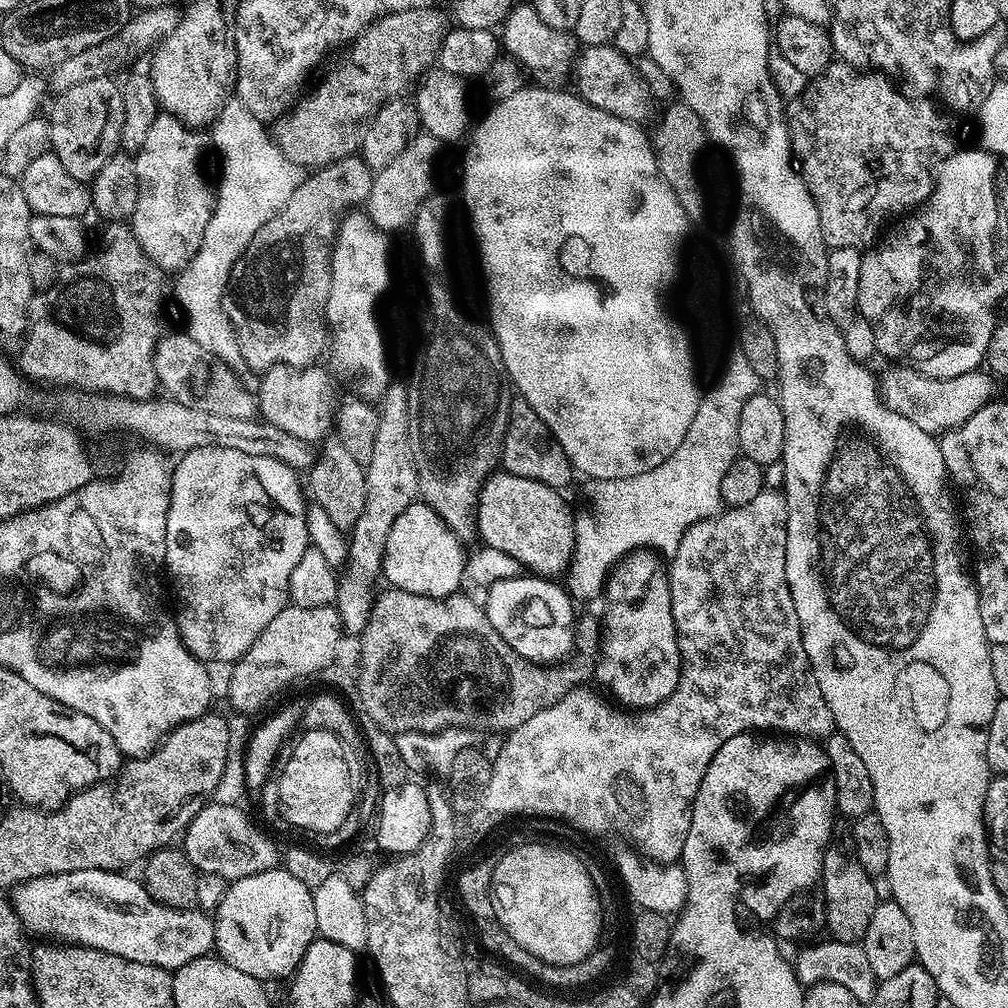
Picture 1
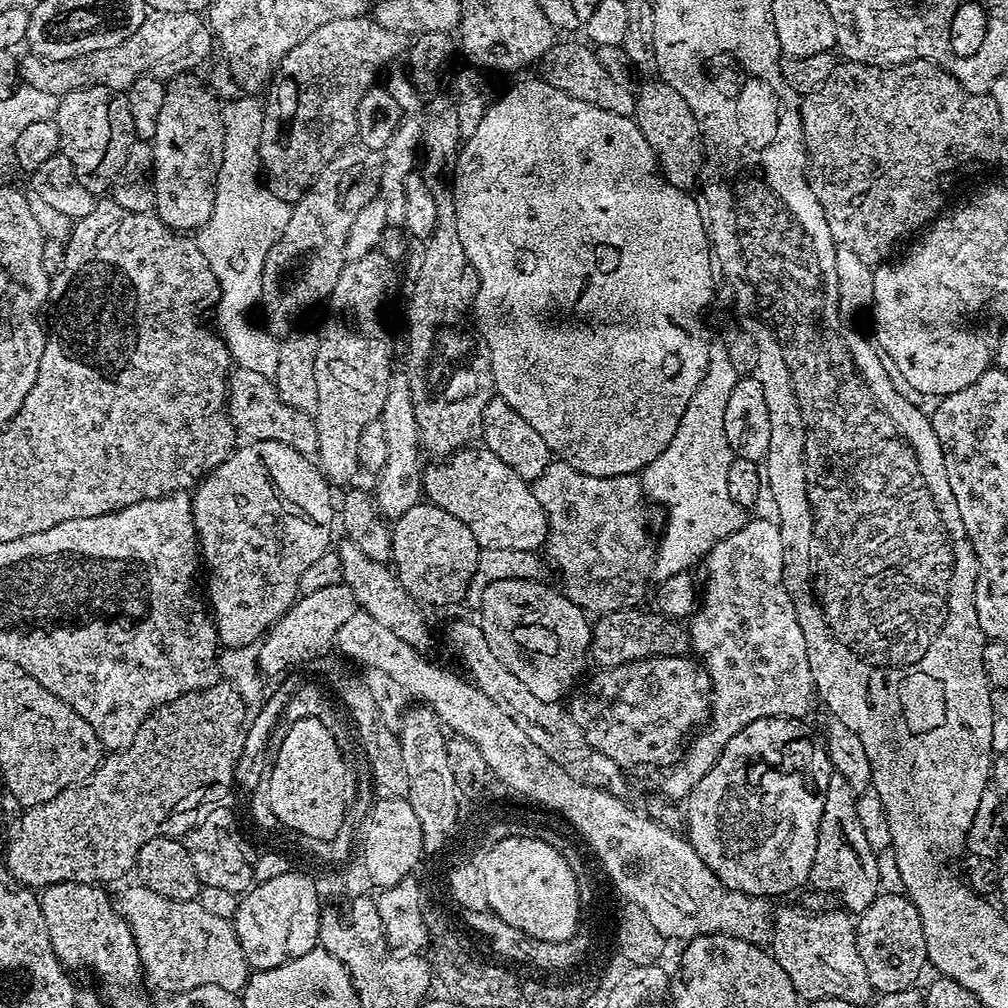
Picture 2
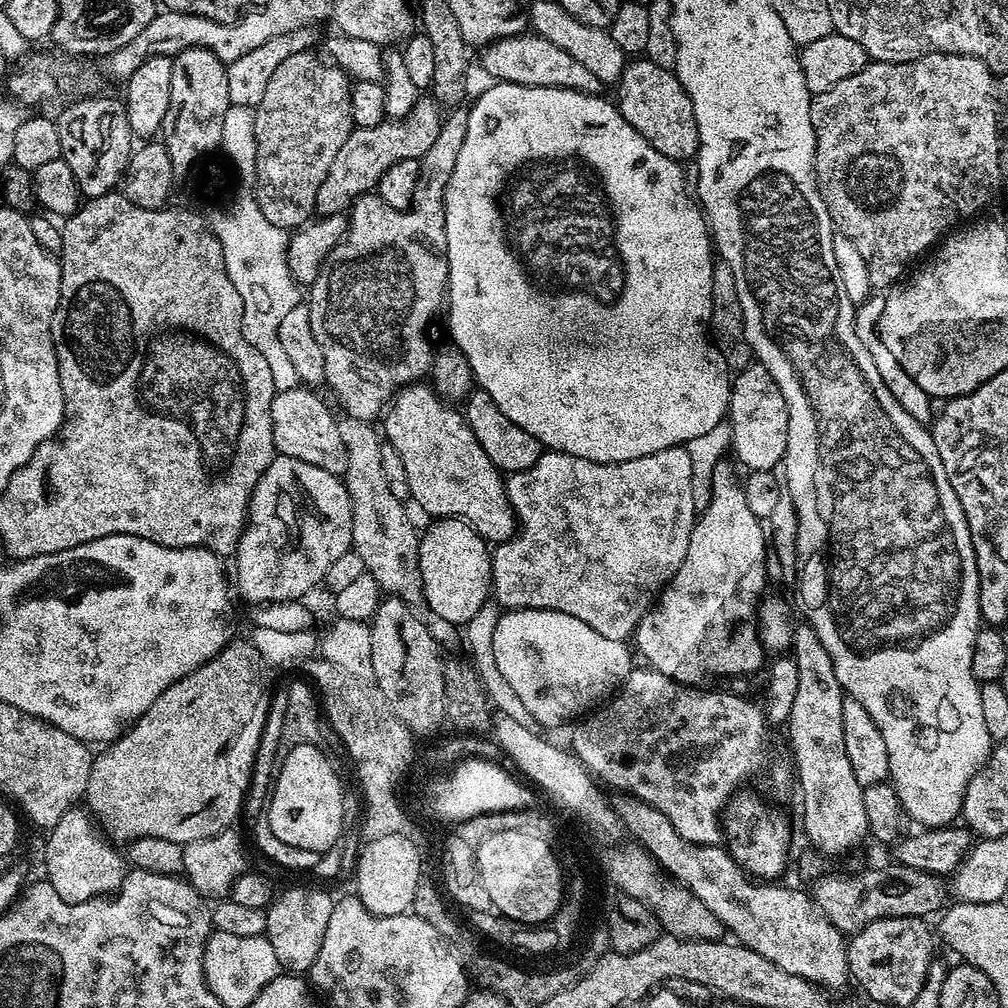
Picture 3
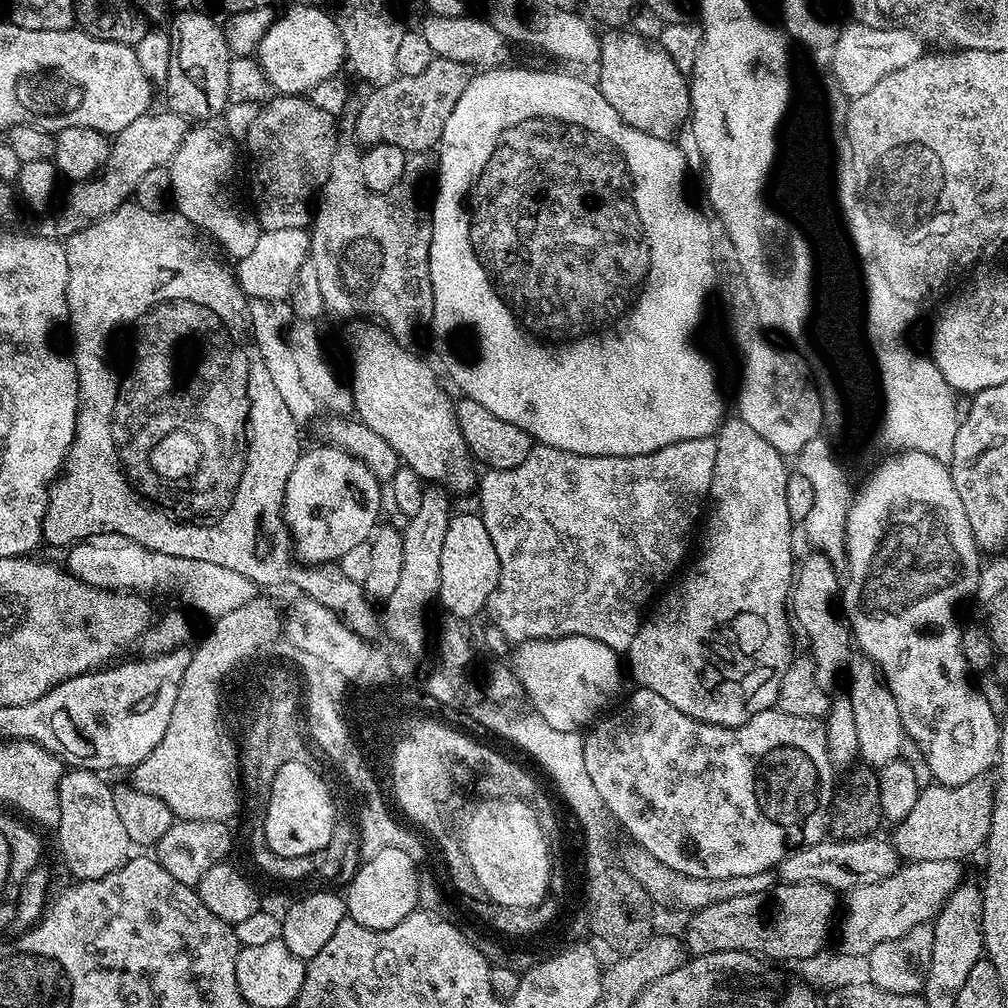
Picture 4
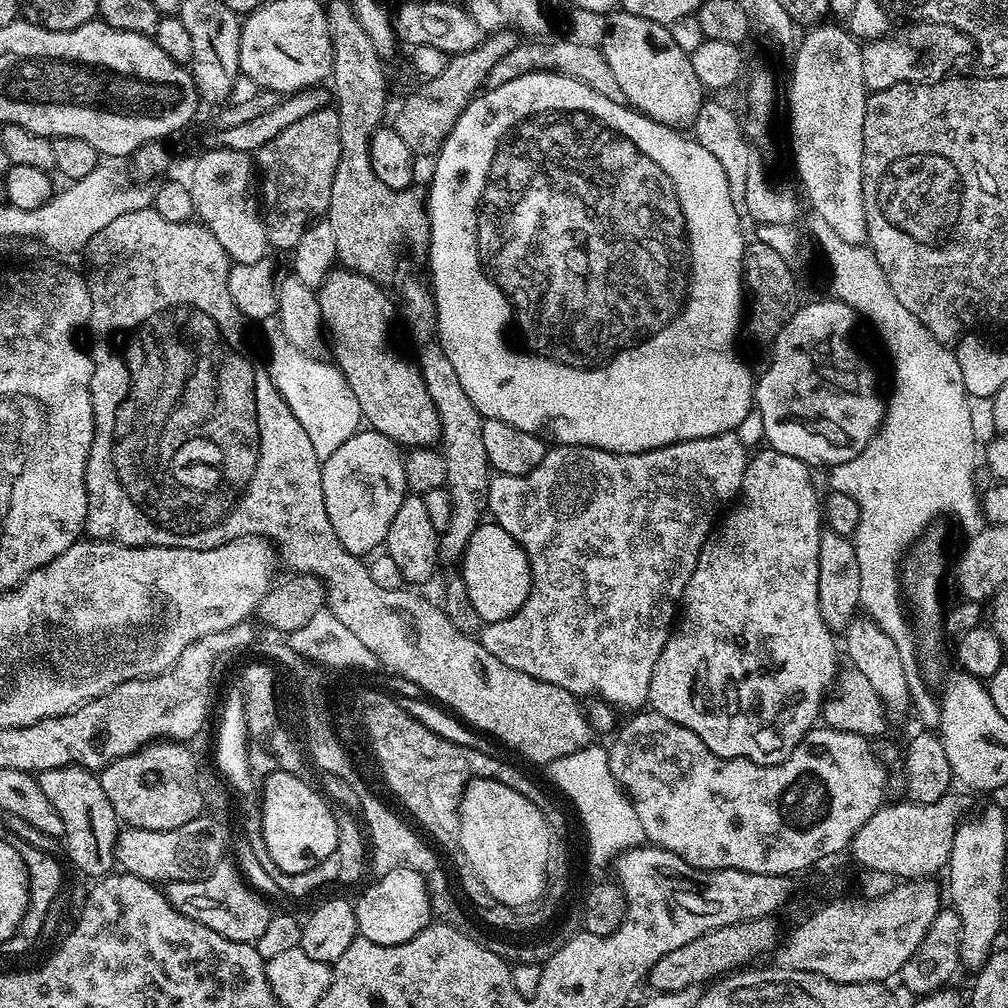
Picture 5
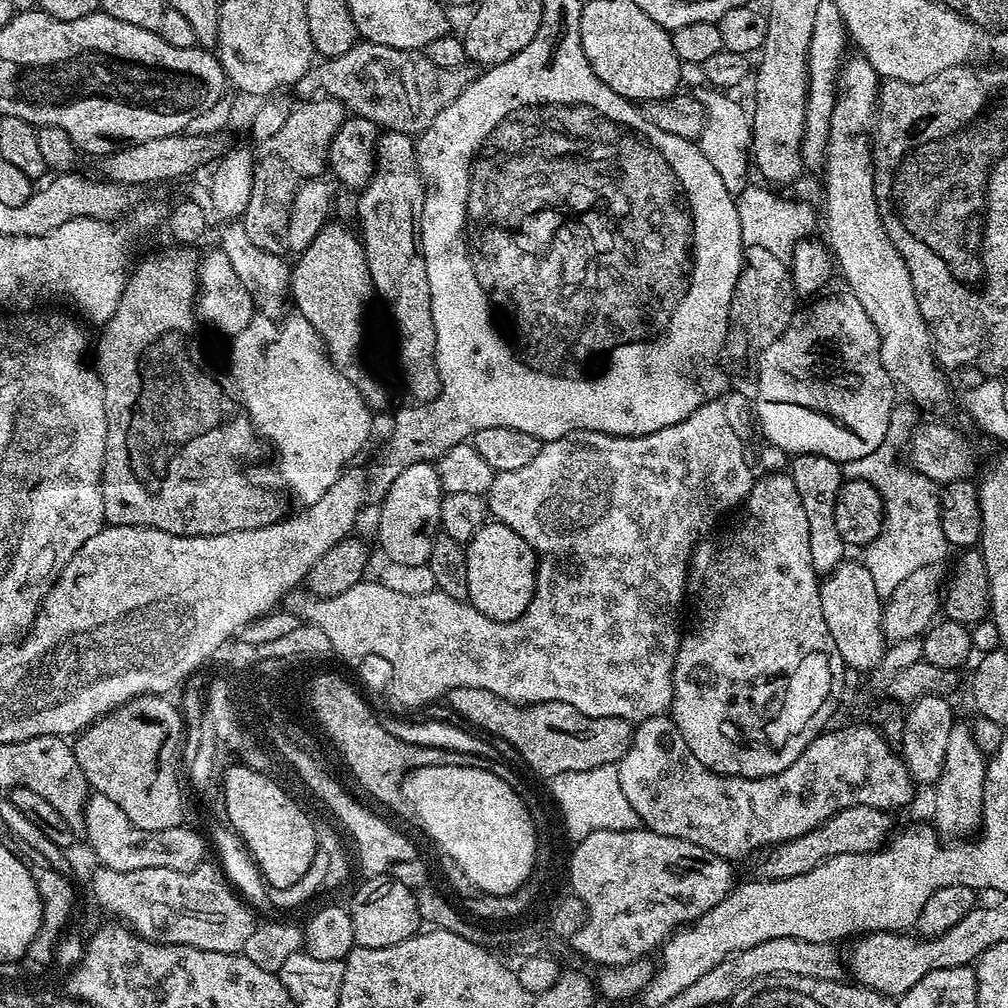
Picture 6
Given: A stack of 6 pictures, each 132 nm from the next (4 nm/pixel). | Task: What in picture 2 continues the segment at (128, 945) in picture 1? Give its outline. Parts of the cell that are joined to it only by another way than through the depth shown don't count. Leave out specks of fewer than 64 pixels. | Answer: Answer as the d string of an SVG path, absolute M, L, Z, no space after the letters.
M133 882L129 888L124 888L118 896L118 911L130 926L136 949L140 955L140 967L143 975L148 976L160 988L165 988L168 994L194 990L198 986L222 986L222 990L239 993L248 981L250 965L242 942L236 933L236 925L232 920L217 918L202 910L199 899L175 900L162 898L162 894L154 894L154 890L144 887L139 882Z

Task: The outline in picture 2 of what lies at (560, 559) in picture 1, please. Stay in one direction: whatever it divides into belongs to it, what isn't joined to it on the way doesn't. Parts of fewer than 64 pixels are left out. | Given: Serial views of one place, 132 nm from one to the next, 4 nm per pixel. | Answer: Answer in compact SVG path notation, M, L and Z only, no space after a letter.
M469 446L439 462L432 462L429 468L427 465L423 469L423 495L427 503L436 504L442 512L454 514L454 518L470 530L472 539L480 543L481 549L535 552L545 547L548 515L538 498L534 498L531 483L514 474L514 470L510 470L510 466L506 466L506 462L489 448Z

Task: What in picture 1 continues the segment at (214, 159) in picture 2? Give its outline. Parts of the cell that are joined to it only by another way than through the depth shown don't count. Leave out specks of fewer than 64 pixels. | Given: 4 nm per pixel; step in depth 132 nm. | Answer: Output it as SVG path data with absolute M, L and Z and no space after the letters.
M157 115L146 142L135 157L140 193L134 214L130 217L130 227L145 256L165 273L176 274L187 268L198 254L204 236L210 231L217 193L213 181L212 184L208 181L208 156L204 153L204 140L200 135L199 131L189 128L176 116Z

